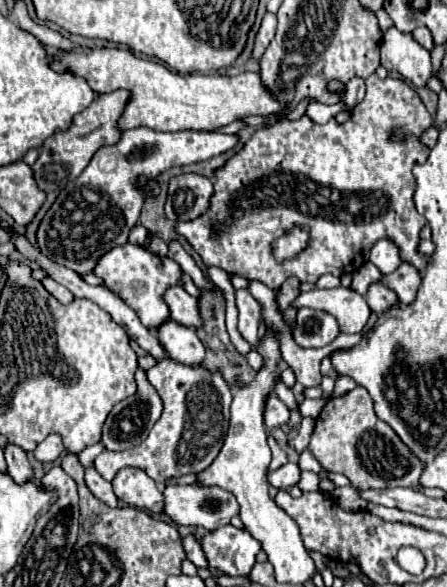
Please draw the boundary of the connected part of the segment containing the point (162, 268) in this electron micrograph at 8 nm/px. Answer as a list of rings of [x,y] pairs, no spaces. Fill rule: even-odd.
[[[131,242],[109,250],[109,254],[105,254],[101,262],[97,262],[97,266],[93,268],[93,274],[103,280],[105,288],[115,292],[127,306],[131,306],[137,312],[141,324],[151,330],[157,330],[161,322],[171,320],[169,306],[165,306],[165,300],[161,298],[161,294],[165,294],[169,286],[183,286],[183,280],[181,280],[183,270],[175,260],[171,260],[169,256],[155,256],[145,246],[137,246]]]

